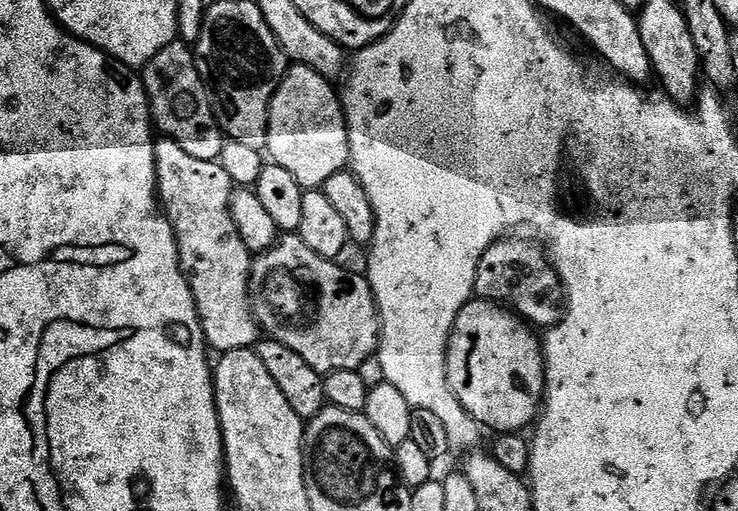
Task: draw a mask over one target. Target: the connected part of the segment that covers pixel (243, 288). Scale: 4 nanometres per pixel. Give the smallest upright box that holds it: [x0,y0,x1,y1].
[155,138,262,354]

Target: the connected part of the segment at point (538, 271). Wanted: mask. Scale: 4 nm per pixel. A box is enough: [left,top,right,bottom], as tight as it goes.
[475,234,566,330]

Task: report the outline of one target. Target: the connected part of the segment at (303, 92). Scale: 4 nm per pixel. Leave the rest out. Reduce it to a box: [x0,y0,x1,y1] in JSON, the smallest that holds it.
[267,64,350,190]

